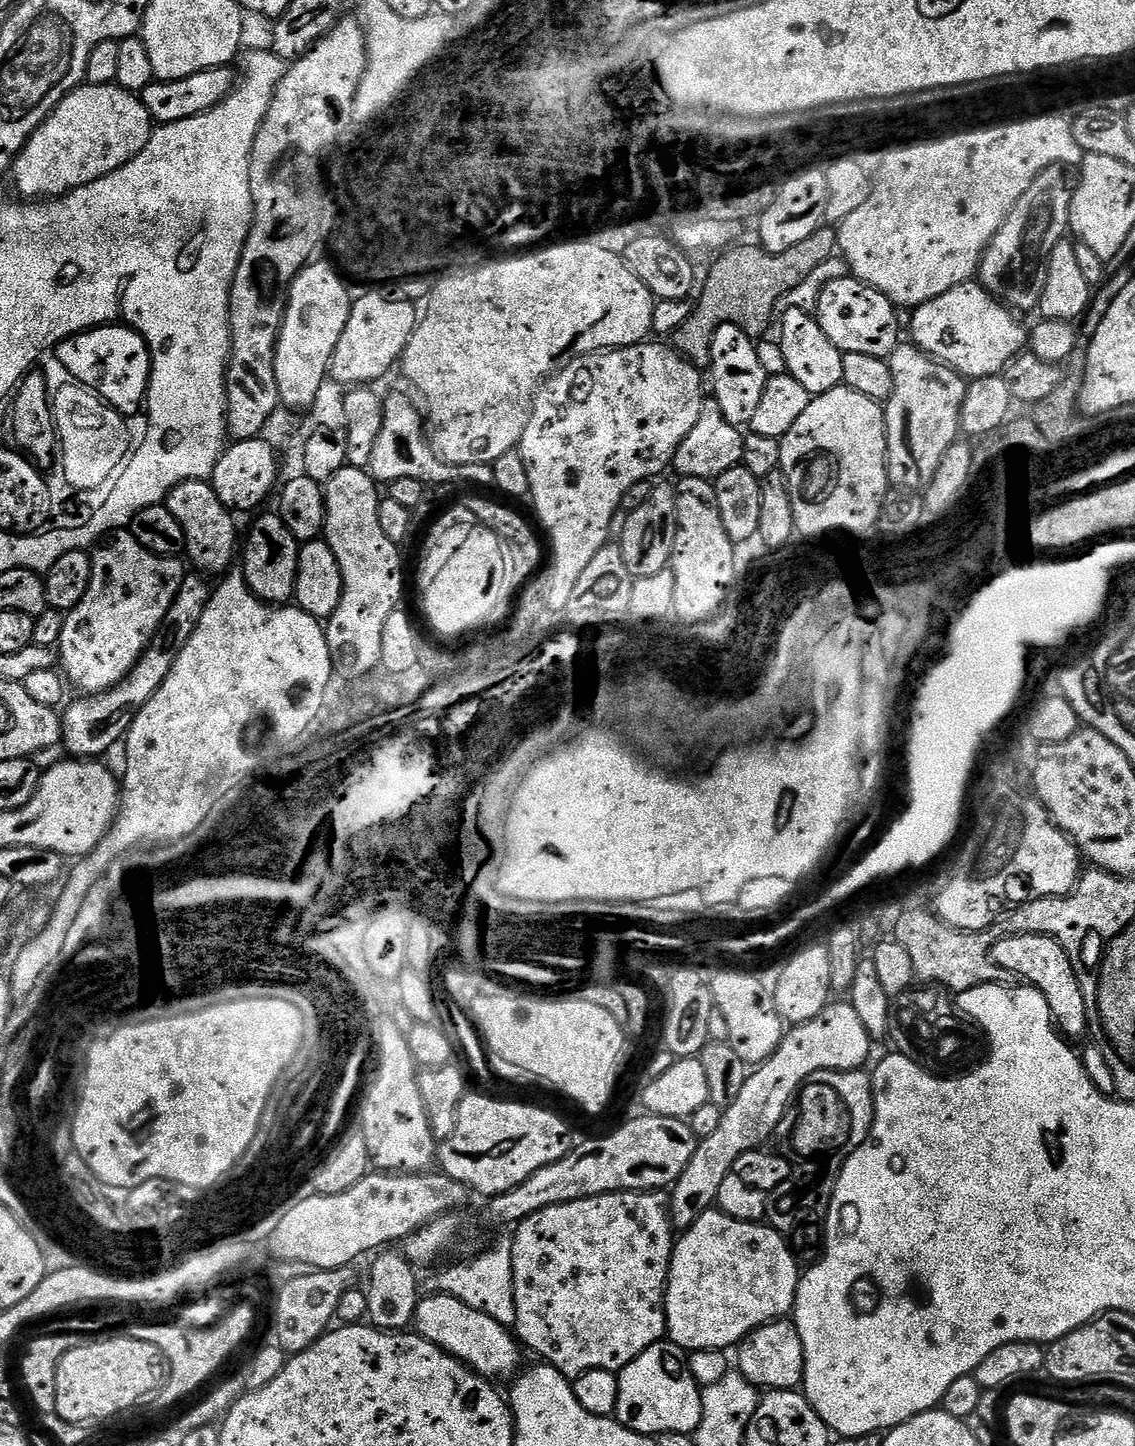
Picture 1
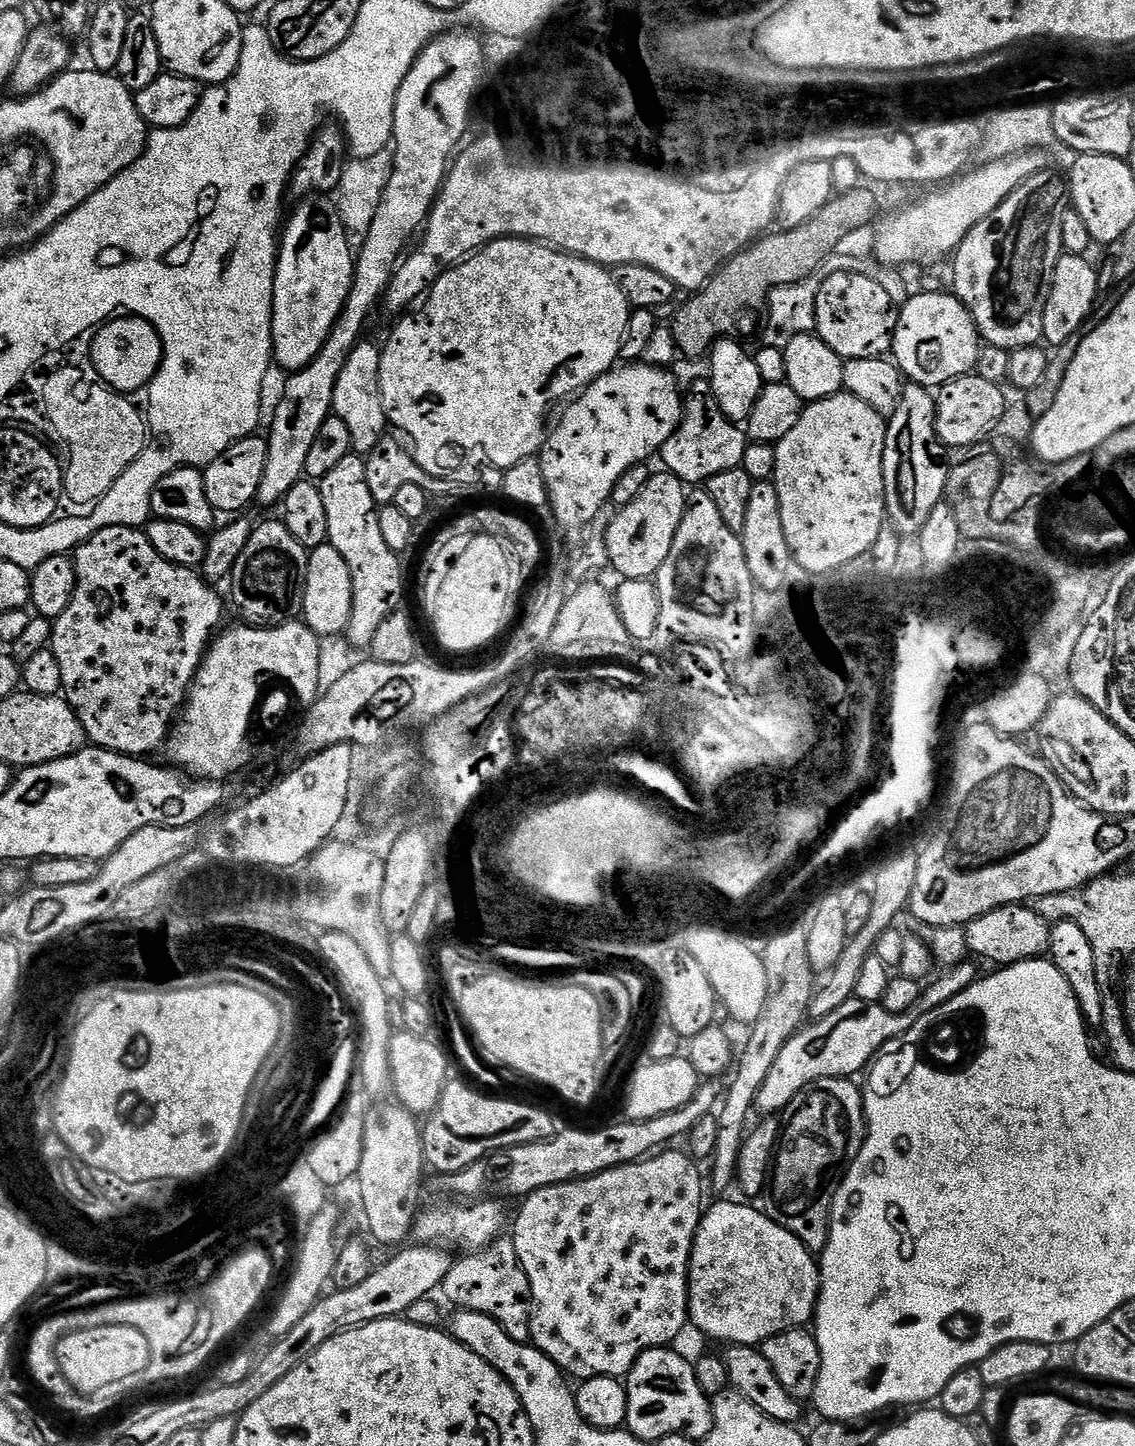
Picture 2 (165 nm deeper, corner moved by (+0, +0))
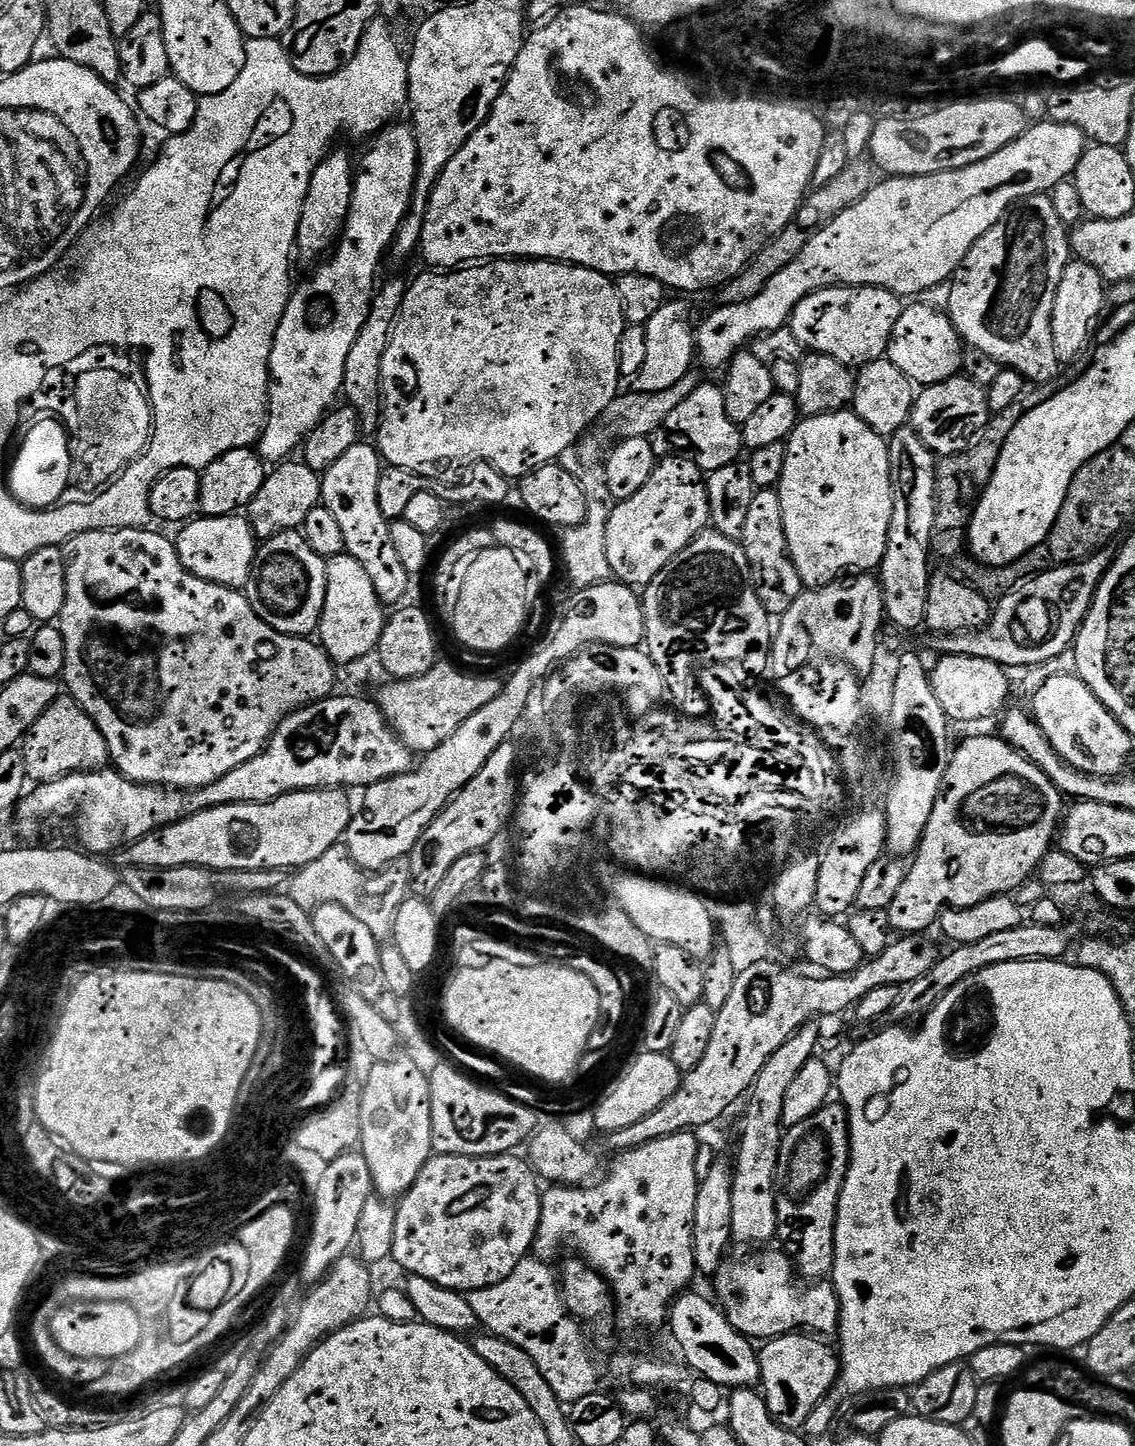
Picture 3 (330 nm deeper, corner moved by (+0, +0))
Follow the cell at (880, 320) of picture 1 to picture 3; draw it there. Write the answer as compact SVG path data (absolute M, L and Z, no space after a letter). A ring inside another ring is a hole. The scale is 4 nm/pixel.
M841 286L821 288L798 302L792 312L790 329L804 350L829 356L849 366L863 366L885 359L894 326L902 311L901 297L885 288Z

